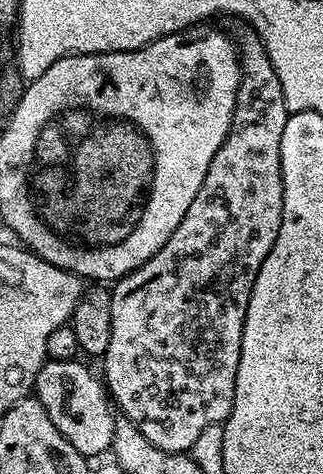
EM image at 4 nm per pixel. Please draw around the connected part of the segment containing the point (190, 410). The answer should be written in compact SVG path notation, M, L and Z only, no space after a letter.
M241 22L240 28L234 31L234 42L236 50L240 52L240 84L236 94L236 108L232 118L232 128L218 153L214 153L214 161L210 161L210 169L206 169L206 181L202 181L202 189L198 189L198 197L190 201L190 209L186 209L186 217L170 233L170 241L154 253L141 267L134 269L128 275L115 280L111 288L112 304L110 305L110 345L106 345L106 353L102 357L104 363L103 382L110 396L111 402L118 408L119 414L125 419L129 419L154 445L163 451L174 451L177 453L191 452L194 441L202 434L202 429L206 425L215 423L223 424L227 419L230 409L234 405L234 385L238 377L238 361L240 360L240 350L242 349L242 333L244 332L244 322L246 321L246 309L250 305L250 297L254 289L254 281L258 277L258 269L262 269L262 261L270 253L274 241L278 237L278 229L282 225L282 129L286 129L286 121L289 117L286 97L282 97L282 84L278 82L278 73L274 73L274 65L270 65L270 57L262 45L260 35L250 24Z

